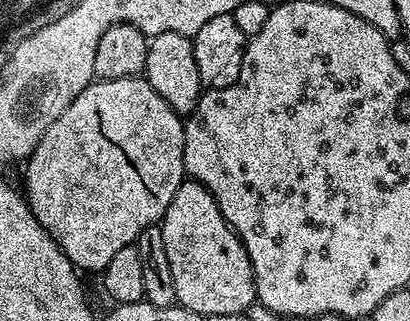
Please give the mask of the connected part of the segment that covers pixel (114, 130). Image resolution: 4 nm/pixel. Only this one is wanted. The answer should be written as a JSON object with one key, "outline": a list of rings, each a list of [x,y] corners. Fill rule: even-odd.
{"outline":[[[139,76],[91,82],[84,88],[84,92],[80,92],[80,96],[76,96],[76,100],[72,100],[72,104],[68,104],[68,108],[64,108],[64,112],[58,117],[56,124],[52,124],[52,128],[48,128],[48,132],[44,132],[44,136],[40,136],[40,144],[36,144],[36,148],[24,162],[24,167],[26,166],[24,197],[30,205],[30,211],[44,228],[44,232],[48,232],[48,236],[52,236],[52,240],[56,240],[56,244],[62,249],[64,256],[68,256],[70,263],[79,271],[102,271],[111,262],[112,256],[116,256],[116,252],[120,252],[120,248],[133,246],[137,243],[140,232],[144,232],[144,228],[161,223],[168,204],[172,204],[172,196],[176,196],[176,188],[180,188],[180,184],[186,178],[186,169],[184,168],[185,131],[183,115],[177,114],[166,103],[164,96],[160,96],[160,92],[156,92],[156,88],[152,88],[152,84],[148,84],[145,77]]]}

